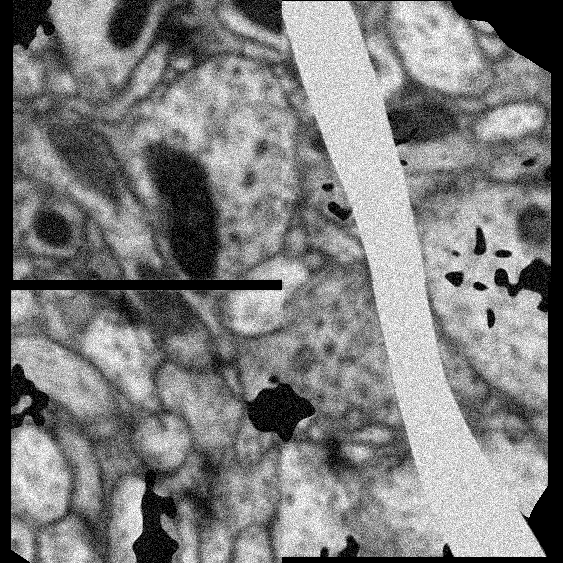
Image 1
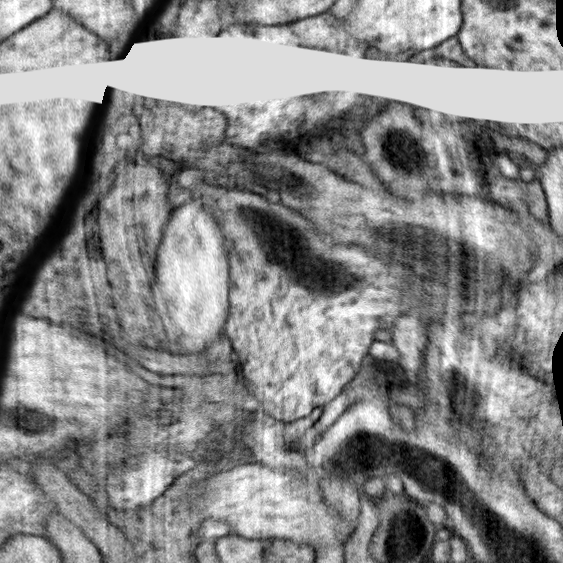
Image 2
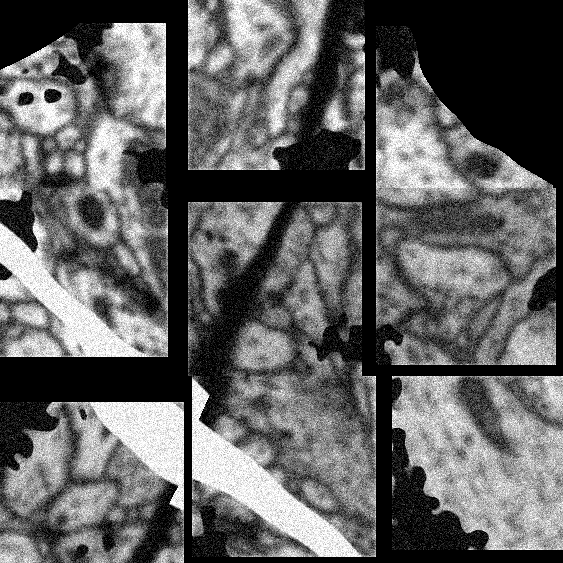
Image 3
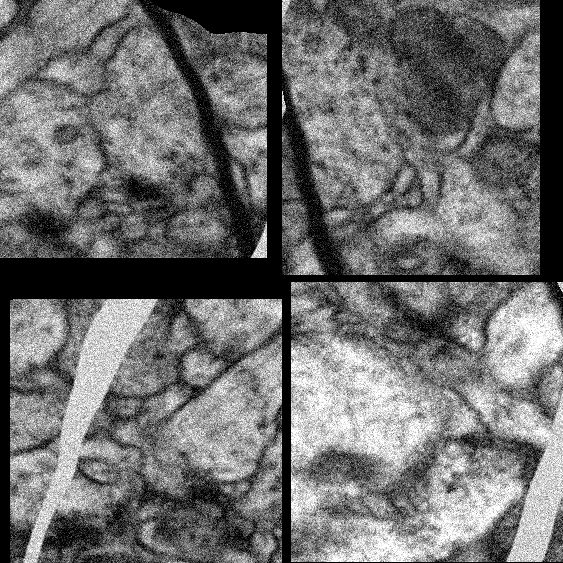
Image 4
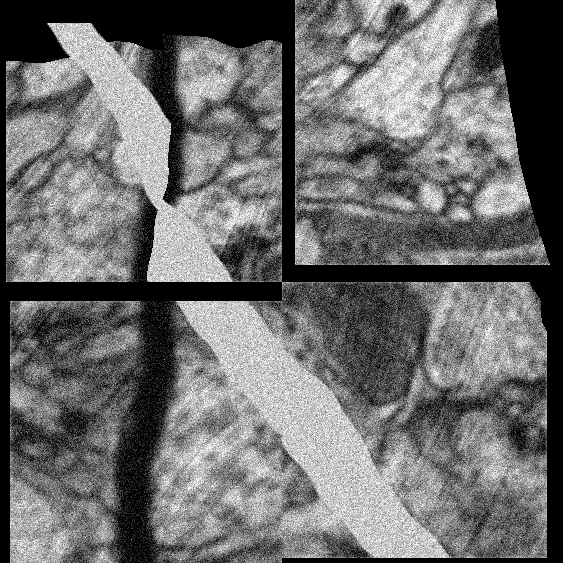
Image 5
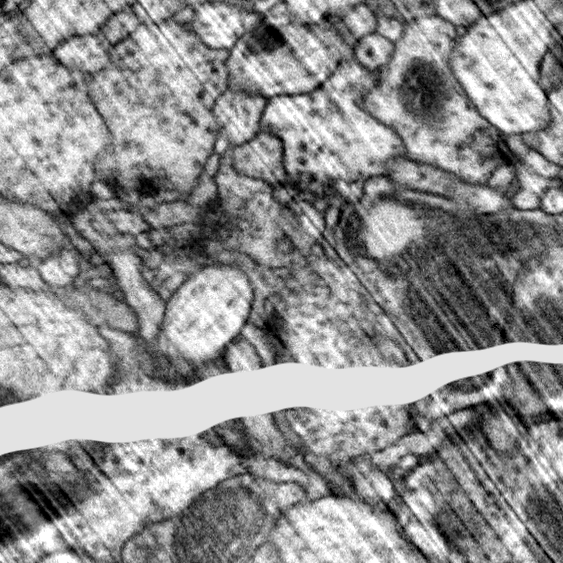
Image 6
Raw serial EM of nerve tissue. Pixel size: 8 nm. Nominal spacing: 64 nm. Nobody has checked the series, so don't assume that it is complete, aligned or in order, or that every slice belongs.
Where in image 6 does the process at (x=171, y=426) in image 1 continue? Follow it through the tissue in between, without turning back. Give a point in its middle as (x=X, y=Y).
(x=240, y=117)

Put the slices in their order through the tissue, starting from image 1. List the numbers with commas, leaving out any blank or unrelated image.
1, 2, 3, 4, 5, 6

